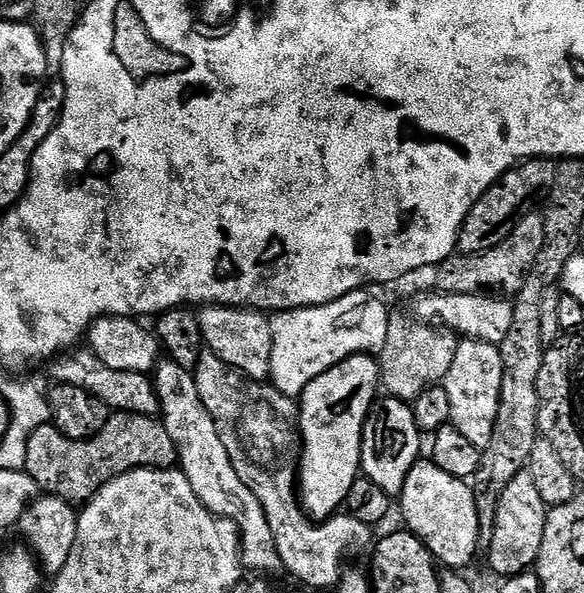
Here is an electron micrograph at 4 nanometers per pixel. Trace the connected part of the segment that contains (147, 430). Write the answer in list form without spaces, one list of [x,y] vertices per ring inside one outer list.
[[[110,413],[103,432],[82,442],[60,434],[50,424],[35,428],[27,440],[27,464],[24,471],[35,480],[38,491],[70,504],[90,502],[106,484],[132,470],[173,468],[178,465],[175,440],[167,436],[164,421],[142,414]]]

